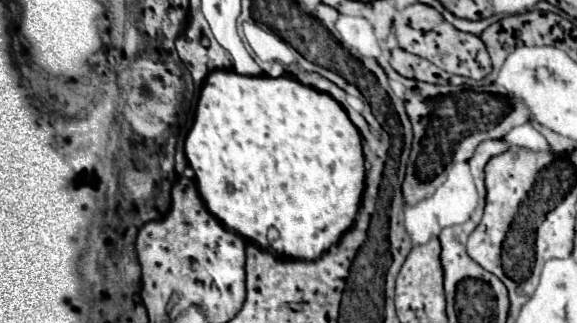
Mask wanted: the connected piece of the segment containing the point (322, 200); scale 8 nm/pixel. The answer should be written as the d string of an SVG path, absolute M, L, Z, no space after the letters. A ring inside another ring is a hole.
M212 71L204 81L200 101L198 101L196 121L192 125L190 135L186 137L186 157L188 157L190 167L194 169L198 191L200 191L202 201L206 203L208 211L218 221L222 221L230 231L256 243L264 251L270 251L278 257L288 257L288 259L314 261L322 253L326 253L334 243L338 243L340 237L352 227L358 205L360 205L360 197L364 191L364 157L362 157L360 133L352 125L352 121L348 119L346 111L330 95L320 93L312 87L306 87L306 85L298 83L294 77L286 77L286 75L272 79L272 77L244 77L244 75L238 75L234 71ZM270 227L274 227L278 231L278 239L272 243L268 241L268 229Z

